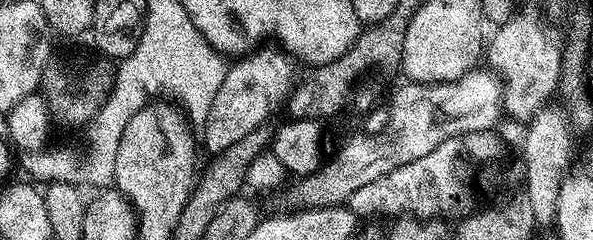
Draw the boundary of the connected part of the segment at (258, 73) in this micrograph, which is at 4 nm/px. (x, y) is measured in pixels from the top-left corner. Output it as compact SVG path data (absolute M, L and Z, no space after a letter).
M283 48L263 49L252 49L227 67L225 80L221 80L217 96L213 96L213 108L209 108L207 122L201 127L201 134L207 137L207 146L212 152L229 148L237 140L249 136L249 132L264 125L270 114L277 113L282 106L284 109L296 89L296 59Z

